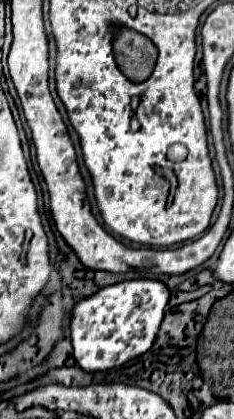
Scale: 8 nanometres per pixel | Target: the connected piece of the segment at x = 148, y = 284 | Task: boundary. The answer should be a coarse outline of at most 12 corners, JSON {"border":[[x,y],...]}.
{"border":[[133,279],[79,301],[73,357],[109,371],[155,343],[169,289]]}

